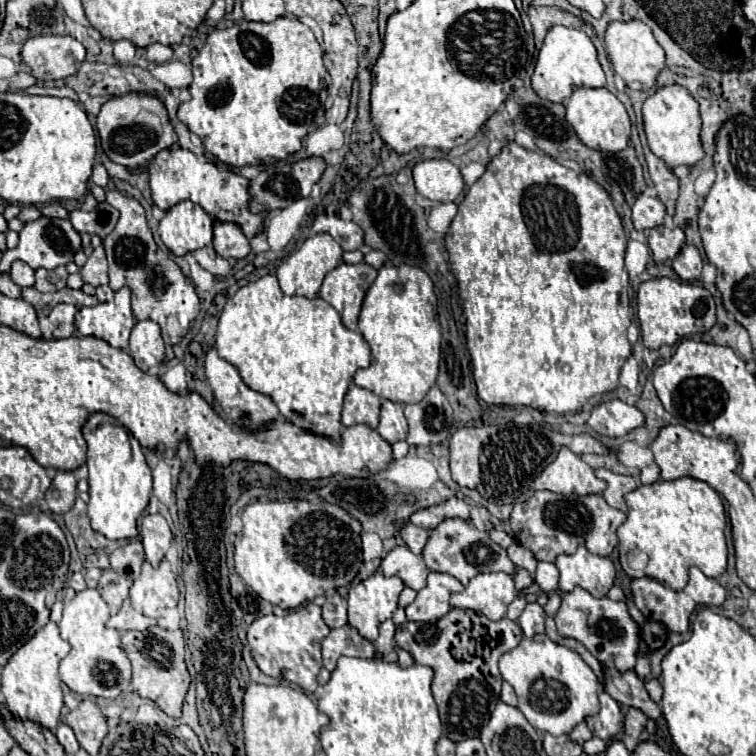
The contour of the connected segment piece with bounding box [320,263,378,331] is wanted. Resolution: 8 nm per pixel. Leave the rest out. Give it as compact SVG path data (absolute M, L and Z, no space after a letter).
M342 263L324 277L320 297L340 313L344 327L348 327L350 331L358 329L358 313L362 309L364 295L376 275L378 271L368 263Z

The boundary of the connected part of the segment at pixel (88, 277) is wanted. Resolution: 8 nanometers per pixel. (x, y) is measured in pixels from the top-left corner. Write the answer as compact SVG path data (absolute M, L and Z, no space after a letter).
M96 247L92 251L86 265L80 269L80 275L82 275L84 283L90 283L92 287L108 283L108 263L106 263L106 255L104 255L104 247Z

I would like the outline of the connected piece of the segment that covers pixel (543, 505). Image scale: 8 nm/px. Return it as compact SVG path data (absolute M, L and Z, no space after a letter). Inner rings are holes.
M536 491L528 501L514 505L510 529L518 543L528 547L538 561L556 561L562 553L574 553L578 545L586 545L596 555L610 555L616 545L616 529L626 521L626 513L610 507L602 495L554 495Z

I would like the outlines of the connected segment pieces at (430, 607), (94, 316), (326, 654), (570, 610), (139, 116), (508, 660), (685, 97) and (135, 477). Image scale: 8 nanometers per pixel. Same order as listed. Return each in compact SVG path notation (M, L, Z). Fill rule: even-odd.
M430 573L428 585L418 591L416 599L406 607L410 621L434 623L450 611L450 595L464 591L464 585L448 573Z
M122 287L116 291L114 301L82 307L76 315L76 329L80 335L94 335L106 339L112 347L128 349L130 331L136 323L130 309L130 295L132 291L128 287Z
M350 625L330 629L330 633L322 641L322 659L324 667L332 671L336 667L338 657L362 657L362 659L378 659L378 651L372 641L358 635L358 631Z
M576 587L574 591L564 595L554 621L562 637L570 637L582 643L604 667L616 669L620 673L634 669L640 637L638 625L630 617L624 601L612 601L610 597L594 597L582 587Z
M128 93L122 97L108 99L100 109L96 129L100 145L106 151L108 159L126 167L130 173L140 173L160 151L172 147L178 141L178 135L170 125L164 103L148 93Z
M536 635L534 639L524 637L518 647L500 657L500 673L504 681L514 687L518 709L528 723L550 735L566 735L586 717L600 711L600 683L594 671L576 651L550 641L548 635Z
M664 85L658 87L642 107L644 131L648 145L656 157L660 157L672 169L676 165L694 165L702 159L702 143L700 143L700 113L696 99L682 85Z
M94 413L82 431L88 443L88 517L92 529L102 533L106 539L134 539L138 535L136 521L146 509L152 493L152 471L146 462L144 450L122 423L104 413Z

